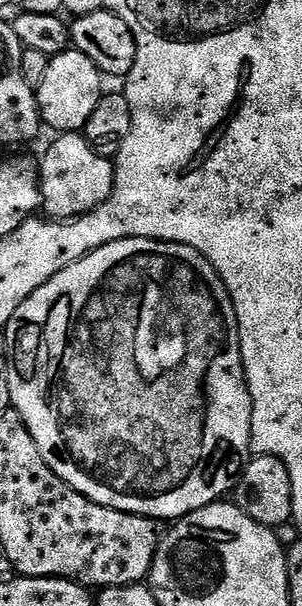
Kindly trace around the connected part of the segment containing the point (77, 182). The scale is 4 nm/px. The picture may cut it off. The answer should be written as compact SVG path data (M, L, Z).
M63 133L51 143L51 148L43 155L43 163L38 164L39 188L43 194L41 211L46 218L66 221L78 219L81 215L87 215L94 209L100 207L110 197L115 188L115 164L106 155L99 155L87 143L86 138L79 133Z

